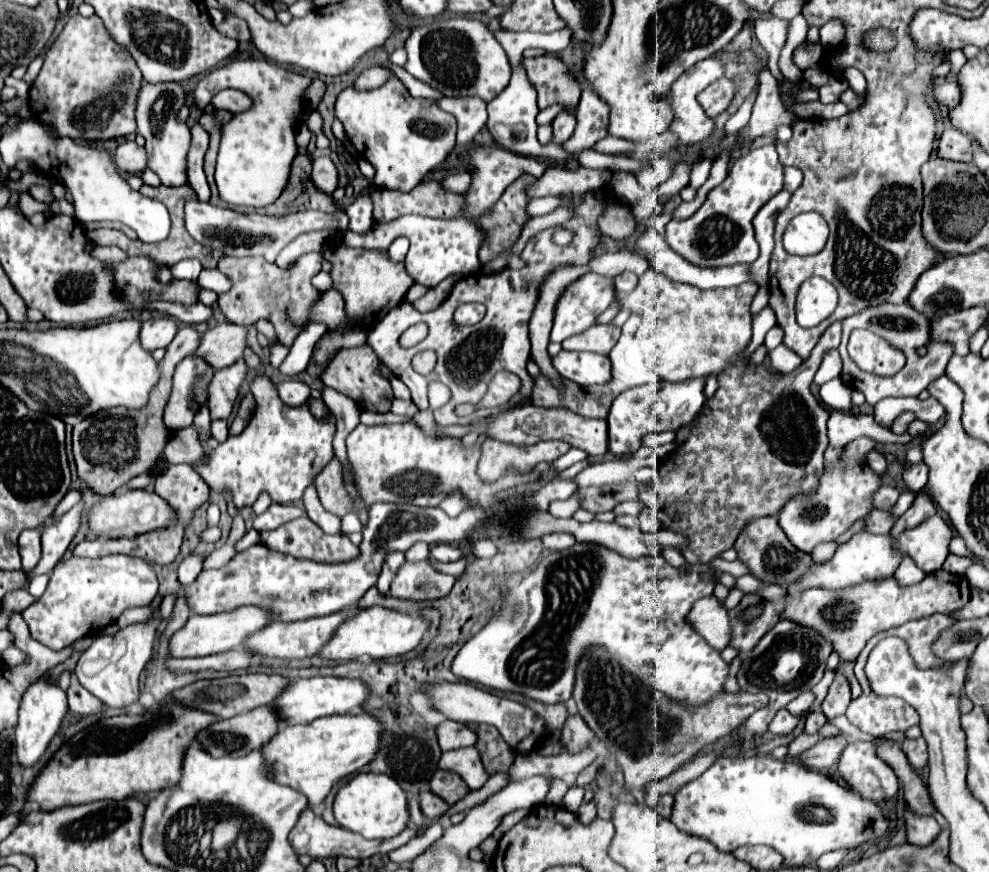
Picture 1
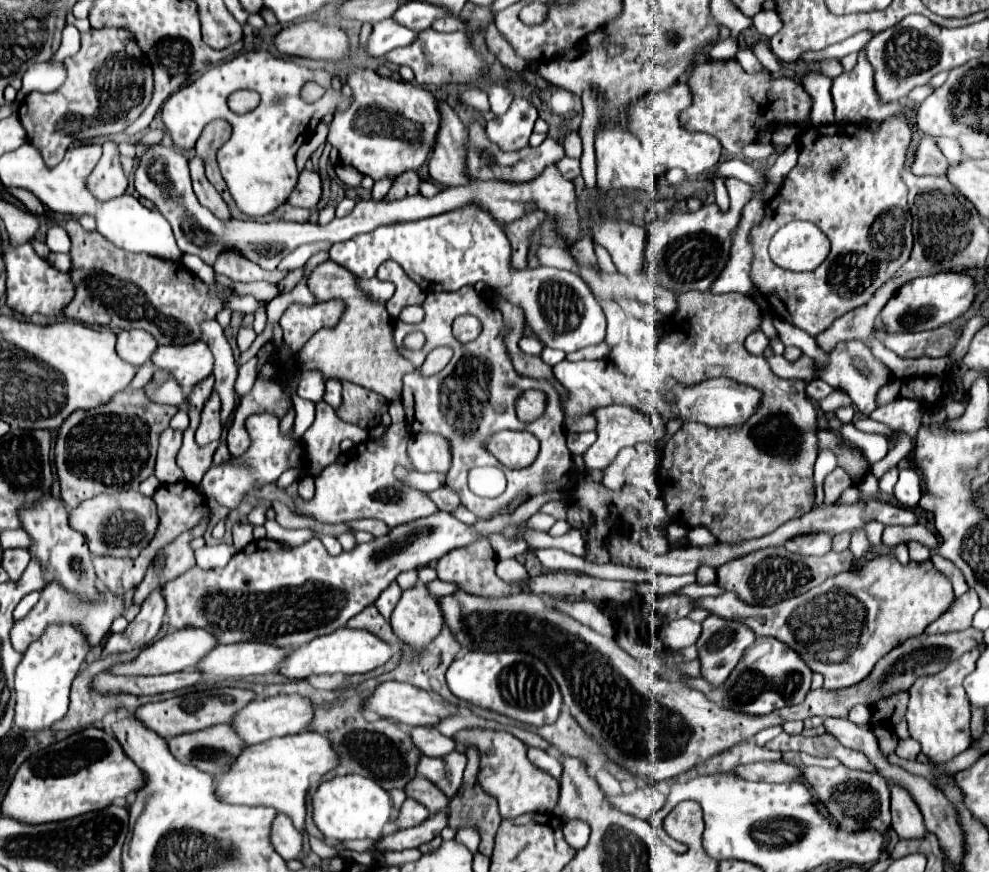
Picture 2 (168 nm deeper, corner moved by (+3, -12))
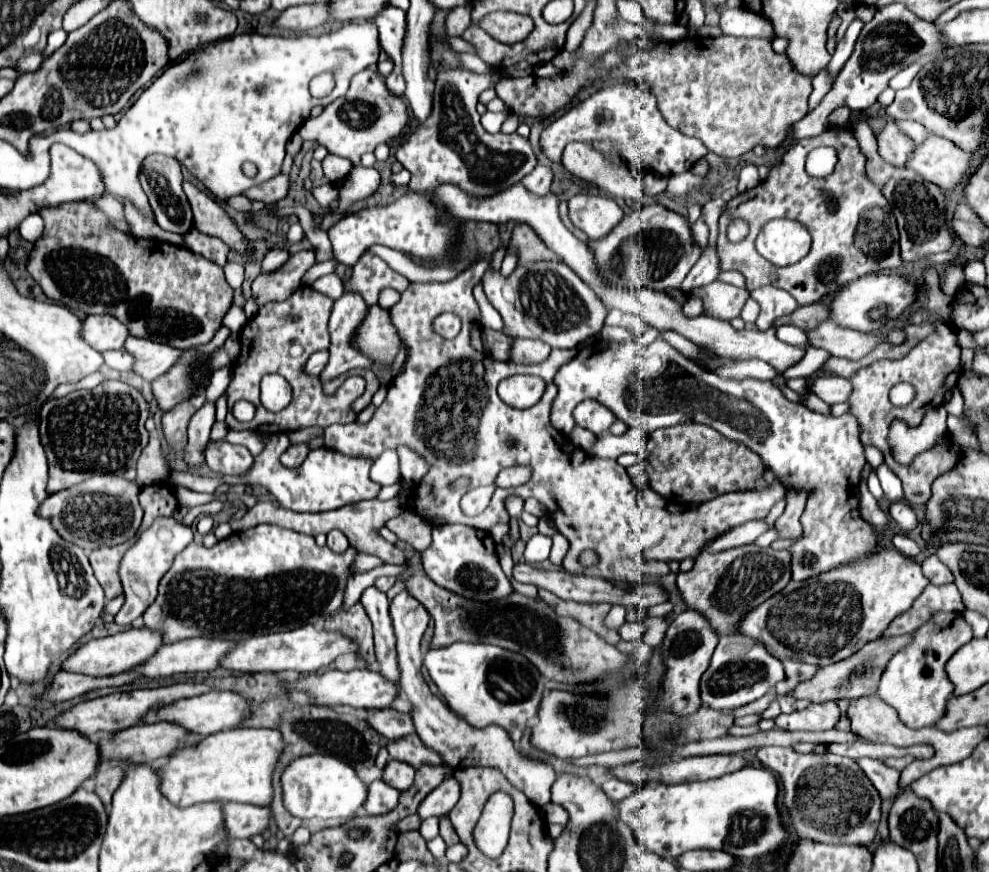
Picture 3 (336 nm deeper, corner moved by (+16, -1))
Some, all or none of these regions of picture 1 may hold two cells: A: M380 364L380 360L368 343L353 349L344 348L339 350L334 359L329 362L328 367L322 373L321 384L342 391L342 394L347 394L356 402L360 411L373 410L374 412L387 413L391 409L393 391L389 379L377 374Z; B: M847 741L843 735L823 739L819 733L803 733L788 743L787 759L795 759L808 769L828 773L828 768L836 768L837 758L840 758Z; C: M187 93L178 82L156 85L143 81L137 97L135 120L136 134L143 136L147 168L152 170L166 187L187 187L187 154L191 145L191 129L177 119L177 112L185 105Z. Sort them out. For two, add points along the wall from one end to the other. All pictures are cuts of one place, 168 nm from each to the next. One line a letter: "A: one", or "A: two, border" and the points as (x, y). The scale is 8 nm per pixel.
A: one
B: two, border (821, 738), (810, 747), (804, 749), (796, 759)
C: one

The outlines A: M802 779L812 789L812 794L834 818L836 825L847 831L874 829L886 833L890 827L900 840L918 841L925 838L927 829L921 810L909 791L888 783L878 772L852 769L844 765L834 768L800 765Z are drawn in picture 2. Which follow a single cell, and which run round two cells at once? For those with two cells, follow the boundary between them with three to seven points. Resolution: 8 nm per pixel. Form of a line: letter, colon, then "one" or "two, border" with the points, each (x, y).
A: two, border (890, 784), (888, 787), (891, 826)

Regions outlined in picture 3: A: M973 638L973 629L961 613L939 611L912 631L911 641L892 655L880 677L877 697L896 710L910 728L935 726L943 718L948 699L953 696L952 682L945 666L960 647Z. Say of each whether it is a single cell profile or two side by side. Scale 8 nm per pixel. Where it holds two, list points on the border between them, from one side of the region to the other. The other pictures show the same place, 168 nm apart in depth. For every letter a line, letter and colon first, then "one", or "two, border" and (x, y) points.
A: one

